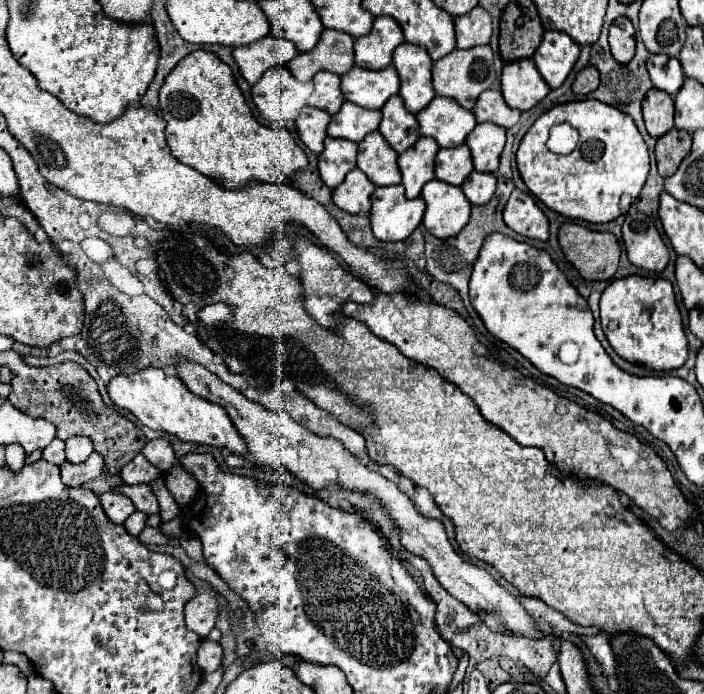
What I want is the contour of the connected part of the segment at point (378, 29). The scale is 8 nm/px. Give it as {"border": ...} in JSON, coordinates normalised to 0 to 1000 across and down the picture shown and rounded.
{"border":[[[538,23],[530,32],[530,43],[504,58],[504,89],[510,98],[544,101],[555,92],[561,69],[572,61],[570,37],[558,26]]]}

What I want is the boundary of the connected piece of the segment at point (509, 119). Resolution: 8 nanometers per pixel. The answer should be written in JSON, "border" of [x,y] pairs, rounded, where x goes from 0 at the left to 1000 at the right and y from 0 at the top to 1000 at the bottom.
{"border":[[[692,130],[680,138],[678,150],[675,150],[675,170],[680,179],[686,176],[697,176],[706,179],[712,184],[726,184],[734,179],[740,161],[737,159],[726,159],[712,133],[709,130]]]}

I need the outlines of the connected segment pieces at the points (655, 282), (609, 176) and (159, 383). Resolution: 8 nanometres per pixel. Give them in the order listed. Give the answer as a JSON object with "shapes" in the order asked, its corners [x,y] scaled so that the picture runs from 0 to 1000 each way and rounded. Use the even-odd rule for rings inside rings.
{"shapes":[[[[913,398],[871,403],[854,424],[854,473],[871,504],[896,524],[950,536],[976,519],[976,487],[950,403]]],[[[828,144],[791,150],[760,173],[734,216],[734,242],[749,271],[786,305],[811,317],[859,323],[888,308],[882,285],[891,282],[899,294],[908,282],[922,248],[922,222],[891,164],[857,147]],[[800,176],[822,190],[822,207],[805,225],[794,225],[774,210],[783,182]]],[[[203,530],[186,542],[163,542],[152,553],[152,568],[166,585],[189,594],[195,605],[214,620],[232,620],[260,637],[311,643],[325,646],[334,654],[348,654],[348,637],[337,625],[320,591],[311,582],[300,582],[277,571],[251,542],[243,542],[226,530]]]]}

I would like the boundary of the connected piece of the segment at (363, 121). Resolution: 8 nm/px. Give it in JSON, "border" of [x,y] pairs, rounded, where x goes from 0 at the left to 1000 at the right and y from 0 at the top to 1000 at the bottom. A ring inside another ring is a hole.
{"border":[[[490,147],[490,153],[470,170],[470,179],[464,184],[464,193],[470,199],[490,199],[499,205],[513,205],[524,190],[533,190],[541,179],[541,161],[510,156],[499,147]]]}

